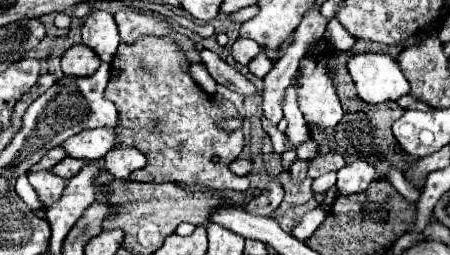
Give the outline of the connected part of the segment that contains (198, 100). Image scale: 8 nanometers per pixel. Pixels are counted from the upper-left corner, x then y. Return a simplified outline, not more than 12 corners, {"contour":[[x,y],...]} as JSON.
{"contour":[[172,34],[120,44],[106,98],[134,182],[246,192],[232,102],[188,76]]}

